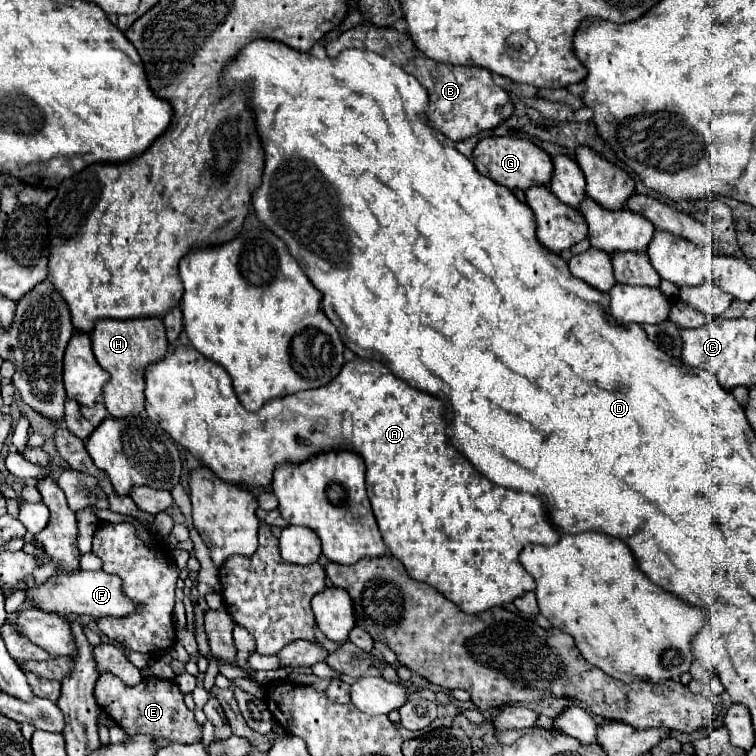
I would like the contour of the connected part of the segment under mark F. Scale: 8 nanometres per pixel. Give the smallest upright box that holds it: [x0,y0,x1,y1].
[26,570,142,618]

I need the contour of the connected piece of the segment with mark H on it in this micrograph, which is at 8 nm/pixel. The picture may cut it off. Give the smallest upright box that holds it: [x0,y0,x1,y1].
[90,318,168,420]

